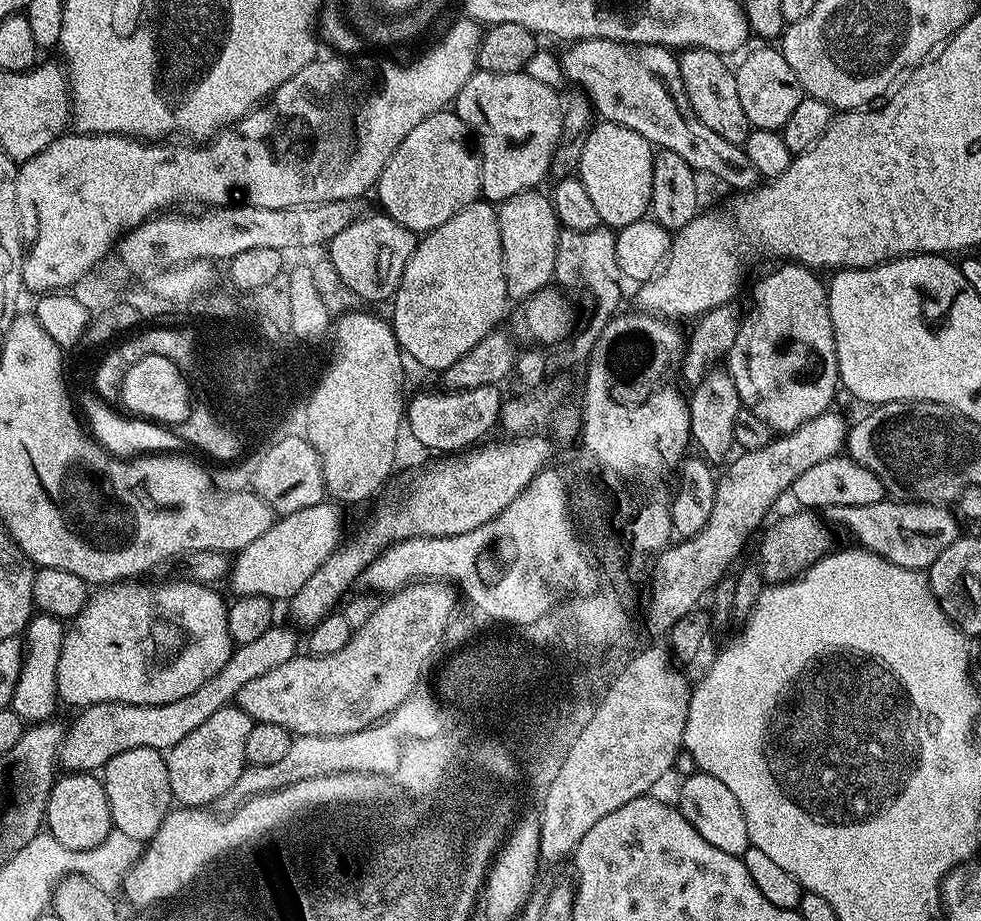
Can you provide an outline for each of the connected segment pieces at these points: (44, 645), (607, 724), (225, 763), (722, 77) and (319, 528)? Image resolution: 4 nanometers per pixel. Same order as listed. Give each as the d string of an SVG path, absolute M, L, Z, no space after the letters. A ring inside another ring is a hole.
M36 614L28 621L26 653L22 658L20 678L16 683L10 705L12 711L18 714L18 718L24 720L25 725L39 725L51 721L55 717L52 715L56 712L56 704L58 705L56 671L58 670L58 658L65 631L65 625L55 616Z
M667 647L648 648L638 653L628 665L625 663L619 671L610 704L599 714L598 724L590 726L586 748L580 750L578 762L559 771L557 785L549 790L547 804L539 813L540 851L545 859L571 853L598 818L606 818L606 814L618 810L618 806L626 806L626 802L651 793L652 787L671 768L673 770L684 748L690 684L680 680L680 672L672 662L674 660Z
M225 706L210 714L198 730L190 730L182 742L167 749L170 790L177 805L200 810L208 806L204 804L220 802L222 794L238 782L238 774L242 774L248 764L246 737L250 735L253 723L241 708Z
M685 48L679 57L680 78L684 84L685 94L688 96L694 114L714 134L722 134L726 142L744 145L750 125L746 114L742 114L742 101L738 98L738 82L735 71L730 67L723 55L712 52L709 48Z
M325 502L306 506L302 510L284 512L281 520L279 517L268 527L266 534L254 538L254 542L250 542L250 546L243 548L235 559L230 572L230 585L232 584L233 593L236 596L264 596L273 602L291 601L292 595L306 584L306 578L310 578L310 574L314 574L314 570L318 570L318 566L322 566L322 562L326 562L326 558L342 543L340 512L335 508L337 505L331 503Z

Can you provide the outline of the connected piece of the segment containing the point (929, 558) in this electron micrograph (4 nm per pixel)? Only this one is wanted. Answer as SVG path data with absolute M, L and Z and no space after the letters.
M885 498L870 506L853 506L843 513L844 520L860 535L859 547L894 562L896 566L928 570L935 559L961 537L961 521L957 513L953 509L952 513L948 509L951 507L943 503L903 499Z

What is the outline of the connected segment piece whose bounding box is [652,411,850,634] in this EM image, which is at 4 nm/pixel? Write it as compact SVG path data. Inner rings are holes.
M833 411L823 412L818 418L810 418L798 430L779 435L769 439L766 446L762 446L753 452L741 451L736 462L729 466L716 480L716 497L714 506L710 512L710 518L698 536L691 539L681 539L677 544L665 547L659 553L660 561L656 564L656 598L654 600L654 614L652 624L656 631L668 634L672 627L684 614L701 603L703 596L719 582L724 576L724 571L739 558L748 544L748 539L761 531L760 523L768 516L768 511L776 504L780 495L785 495L786 490L791 489L793 480L798 474L810 470L817 462L826 462L826 458L839 456L845 451L850 431L850 420L842 413Z

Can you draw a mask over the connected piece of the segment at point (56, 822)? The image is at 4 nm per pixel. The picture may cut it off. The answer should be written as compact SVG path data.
M73 772L61 775L61 777L61 780L57 779L53 783L48 795L48 806L46 809L47 831L58 842L62 842L64 848L69 848L75 852L89 852L91 848L97 848L108 837L108 833L113 831L110 802L106 802L106 790L101 777L96 774Z

